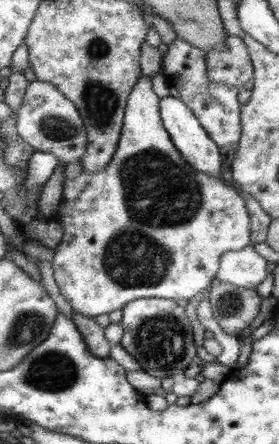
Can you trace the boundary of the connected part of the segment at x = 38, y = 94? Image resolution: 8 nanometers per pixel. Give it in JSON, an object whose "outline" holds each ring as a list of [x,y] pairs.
{"outline":[[[33,81],[29,86],[23,109],[19,113],[20,133],[36,151],[55,154],[65,166],[85,159],[89,151],[89,131],[83,114],[73,100],[69,100],[55,83]]]}

